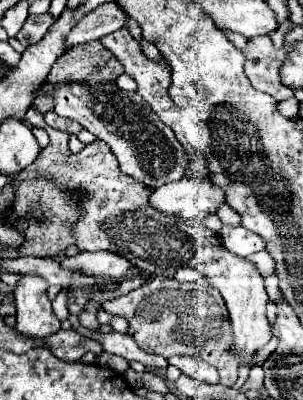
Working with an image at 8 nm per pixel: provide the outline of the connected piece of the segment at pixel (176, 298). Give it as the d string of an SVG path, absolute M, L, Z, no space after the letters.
M154 276L144 286L108 300L102 308L110 314L120 314L130 324L130 336L136 344L154 354L170 358L174 354L190 354L216 366L222 384L236 384L236 360L228 358L228 344L232 344L232 330L228 324L228 310L224 300L204 276L198 282L178 282L174 278Z

